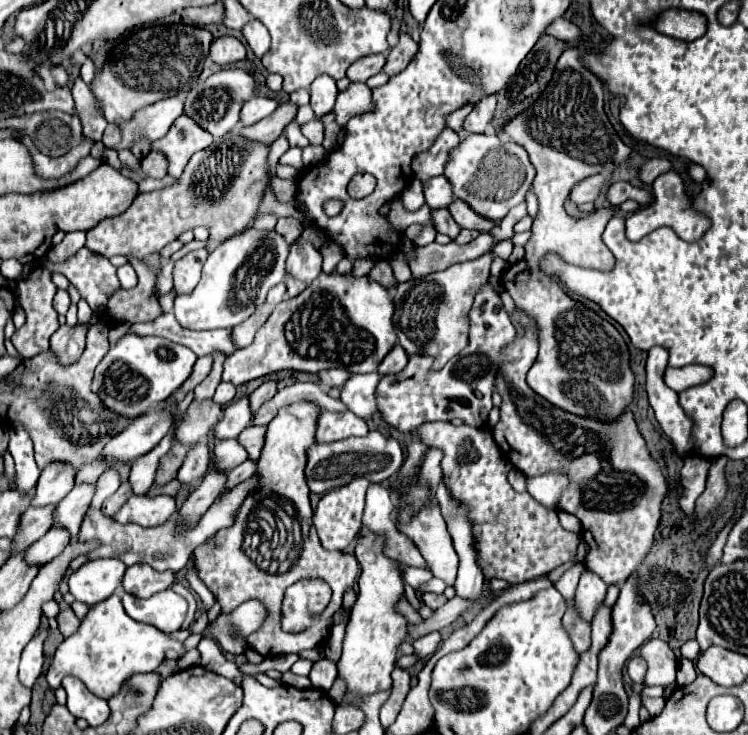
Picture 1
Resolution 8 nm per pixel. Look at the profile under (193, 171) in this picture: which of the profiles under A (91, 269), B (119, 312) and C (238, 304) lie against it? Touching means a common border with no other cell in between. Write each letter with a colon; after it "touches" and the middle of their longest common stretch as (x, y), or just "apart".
A: touches (96, 253)
B: touches (136, 257)
C: touches (229, 237)

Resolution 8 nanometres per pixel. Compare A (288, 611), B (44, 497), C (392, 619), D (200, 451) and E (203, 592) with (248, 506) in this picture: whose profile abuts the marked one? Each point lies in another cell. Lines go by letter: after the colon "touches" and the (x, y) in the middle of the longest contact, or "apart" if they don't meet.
A: touches (316, 614)
B: apart
C: touches (358, 565)
D: apart
E: touches (204, 584)

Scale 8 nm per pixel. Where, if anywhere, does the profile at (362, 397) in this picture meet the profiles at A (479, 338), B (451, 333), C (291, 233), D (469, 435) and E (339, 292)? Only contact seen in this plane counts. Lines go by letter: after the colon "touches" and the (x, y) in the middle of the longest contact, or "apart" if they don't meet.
A: touches (375, 395)
B: apart
C: apart
D: apart
E: touches (363, 372)

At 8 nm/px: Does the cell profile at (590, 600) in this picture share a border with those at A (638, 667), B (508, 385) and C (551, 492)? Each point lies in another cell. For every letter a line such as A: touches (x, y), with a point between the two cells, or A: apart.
A: apart
B: touches (597, 575)
C: apart

